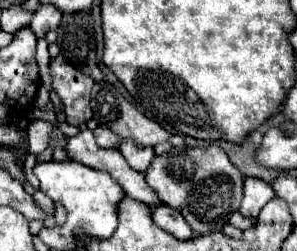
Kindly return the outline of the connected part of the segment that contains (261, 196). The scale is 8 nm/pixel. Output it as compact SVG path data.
M246 178L244 180L244 198L240 204L240 214L246 218L256 218L266 202L270 202L276 194L272 186L260 178Z

